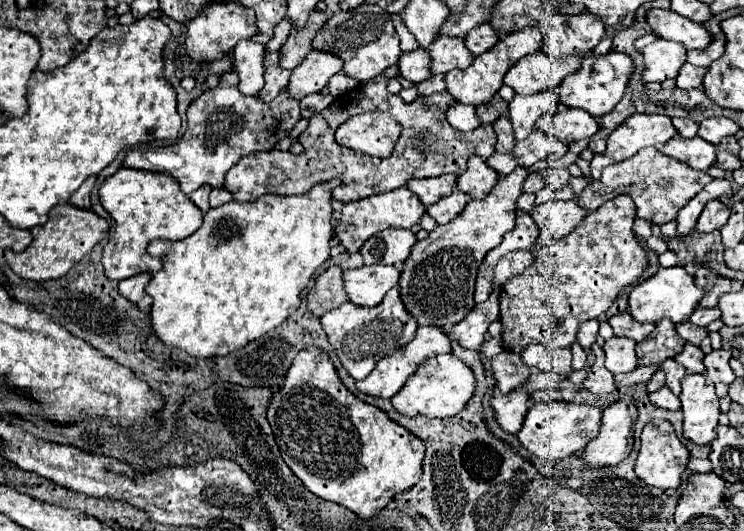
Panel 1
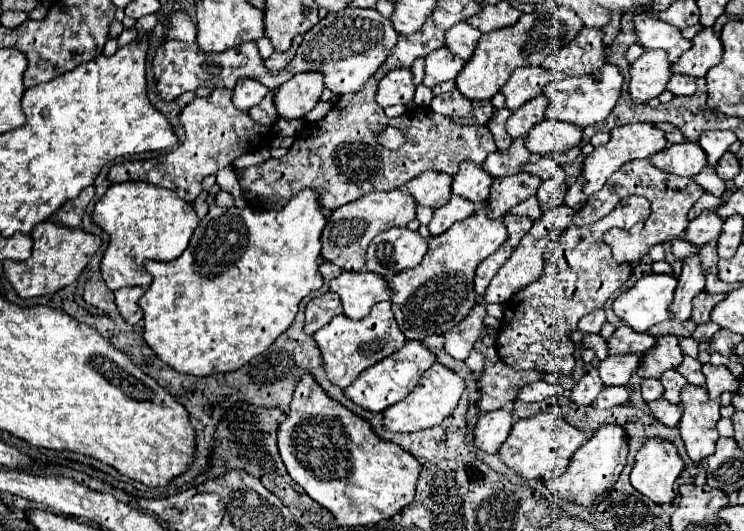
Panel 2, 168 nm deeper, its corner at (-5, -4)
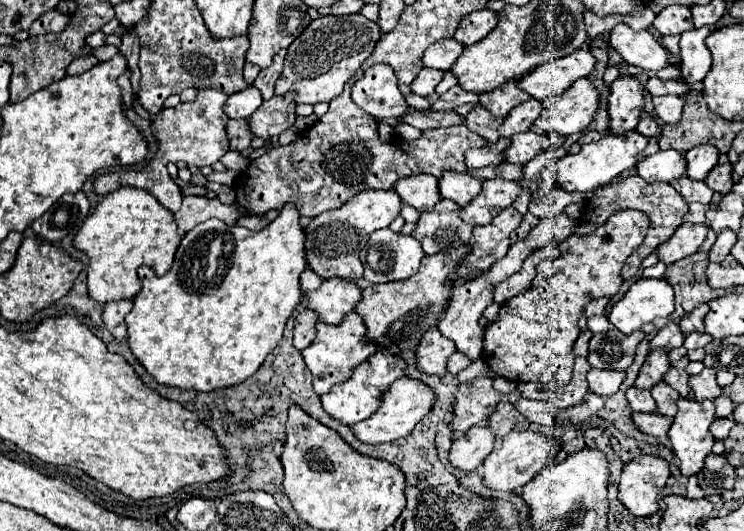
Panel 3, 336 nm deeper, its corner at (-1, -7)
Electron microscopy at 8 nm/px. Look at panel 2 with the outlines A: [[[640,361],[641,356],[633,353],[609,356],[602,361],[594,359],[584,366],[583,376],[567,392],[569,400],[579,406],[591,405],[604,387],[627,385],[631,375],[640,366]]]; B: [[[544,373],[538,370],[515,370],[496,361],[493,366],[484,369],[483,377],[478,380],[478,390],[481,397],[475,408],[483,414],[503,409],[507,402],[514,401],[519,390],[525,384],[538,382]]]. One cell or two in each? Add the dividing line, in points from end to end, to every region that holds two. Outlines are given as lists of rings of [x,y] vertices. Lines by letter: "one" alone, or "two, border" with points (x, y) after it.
A: two, border (600, 361), (597, 367), (597, 374), (604, 386)
B: one

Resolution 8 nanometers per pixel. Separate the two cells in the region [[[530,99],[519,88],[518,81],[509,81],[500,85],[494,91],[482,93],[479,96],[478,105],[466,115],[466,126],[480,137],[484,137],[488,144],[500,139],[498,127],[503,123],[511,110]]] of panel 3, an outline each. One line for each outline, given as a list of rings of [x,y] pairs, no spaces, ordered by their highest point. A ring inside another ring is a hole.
[[[509,81],[494,91],[482,93],[477,103],[491,111],[493,115],[504,118],[515,106],[529,99],[530,95],[519,88],[518,81]]]
[[[480,104],[466,115],[466,126],[480,137],[484,137],[488,144],[500,139],[498,127],[503,123],[503,118],[493,115],[491,111],[481,107]]]

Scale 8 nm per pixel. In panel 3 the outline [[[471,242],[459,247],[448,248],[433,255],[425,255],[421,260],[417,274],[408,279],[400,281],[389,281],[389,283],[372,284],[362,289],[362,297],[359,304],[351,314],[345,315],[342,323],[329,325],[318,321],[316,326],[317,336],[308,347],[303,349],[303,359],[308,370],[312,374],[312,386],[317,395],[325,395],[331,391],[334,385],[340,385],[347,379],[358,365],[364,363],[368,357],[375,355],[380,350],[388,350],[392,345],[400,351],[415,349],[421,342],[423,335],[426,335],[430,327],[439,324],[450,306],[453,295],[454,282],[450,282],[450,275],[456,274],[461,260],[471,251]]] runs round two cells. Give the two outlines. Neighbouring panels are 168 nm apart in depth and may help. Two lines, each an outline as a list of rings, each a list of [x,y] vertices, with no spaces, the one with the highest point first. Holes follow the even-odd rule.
[[[471,242],[459,247],[448,248],[433,255],[425,255],[421,260],[417,274],[408,279],[400,281],[389,281],[389,283],[372,284],[362,289],[362,297],[355,311],[363,317],[367,326],[367,338],[379,343],[383,350],[388,350],[392,345],[398,347],[400,351],[415,349],[421,342],[423,335],[426,335],[430,327],[439,324],[450,306],[453,295],[454,282],[450,282],[450,275],[456,274],[461,260],[471,251]]]
[[[355,310],[345,315],[342,323],[329,325],[318,321],[316,326],[317,336],[308,347],[303,349],[303,359],[308,370],[312,374],[312,386],[317,395],[325,395],[331,391],[334,385],[340,385],[347,379],[358,365],[364,363],[368,357],[375,355],[383,348],[379,343],[367,338],[367,326],[363,317]]]

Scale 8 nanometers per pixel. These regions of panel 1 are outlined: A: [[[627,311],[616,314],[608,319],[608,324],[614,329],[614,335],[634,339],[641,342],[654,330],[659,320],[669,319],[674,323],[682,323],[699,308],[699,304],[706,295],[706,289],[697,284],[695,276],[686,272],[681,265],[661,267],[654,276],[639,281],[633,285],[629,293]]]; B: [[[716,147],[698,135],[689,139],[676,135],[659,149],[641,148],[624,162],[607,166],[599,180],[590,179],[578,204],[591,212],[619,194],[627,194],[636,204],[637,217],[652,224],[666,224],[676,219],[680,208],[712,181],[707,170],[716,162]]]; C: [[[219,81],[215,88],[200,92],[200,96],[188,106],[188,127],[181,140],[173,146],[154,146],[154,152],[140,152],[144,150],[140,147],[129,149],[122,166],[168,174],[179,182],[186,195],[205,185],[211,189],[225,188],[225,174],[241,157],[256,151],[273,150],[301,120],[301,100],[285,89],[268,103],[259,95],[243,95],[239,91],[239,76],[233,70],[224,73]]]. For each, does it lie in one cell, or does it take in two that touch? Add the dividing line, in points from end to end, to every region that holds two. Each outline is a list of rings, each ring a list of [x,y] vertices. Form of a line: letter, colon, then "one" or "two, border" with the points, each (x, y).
A: two, border (626, 311), (638, 322), (654, 323)
B: two, border (658, 149), (663, 153), (680, 159), (691, 167), (706, 171)
C: one

